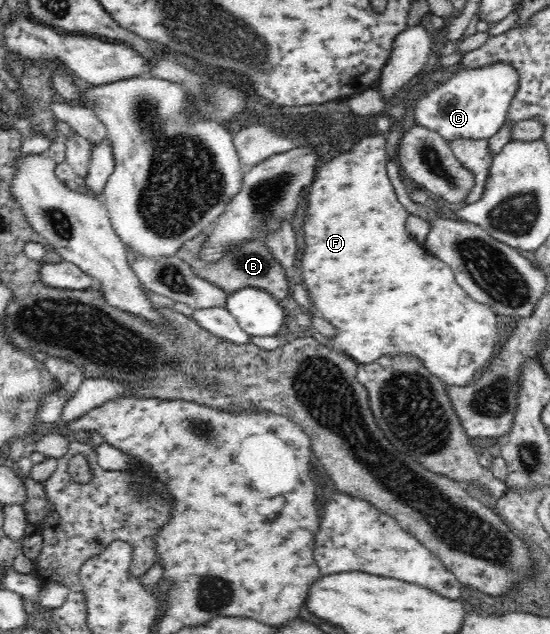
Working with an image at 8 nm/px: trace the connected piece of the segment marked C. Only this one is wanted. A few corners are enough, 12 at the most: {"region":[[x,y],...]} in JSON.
{"region":[[460,68],[417,101],[418,125],[446,141],[503,128],[518,74]]}

